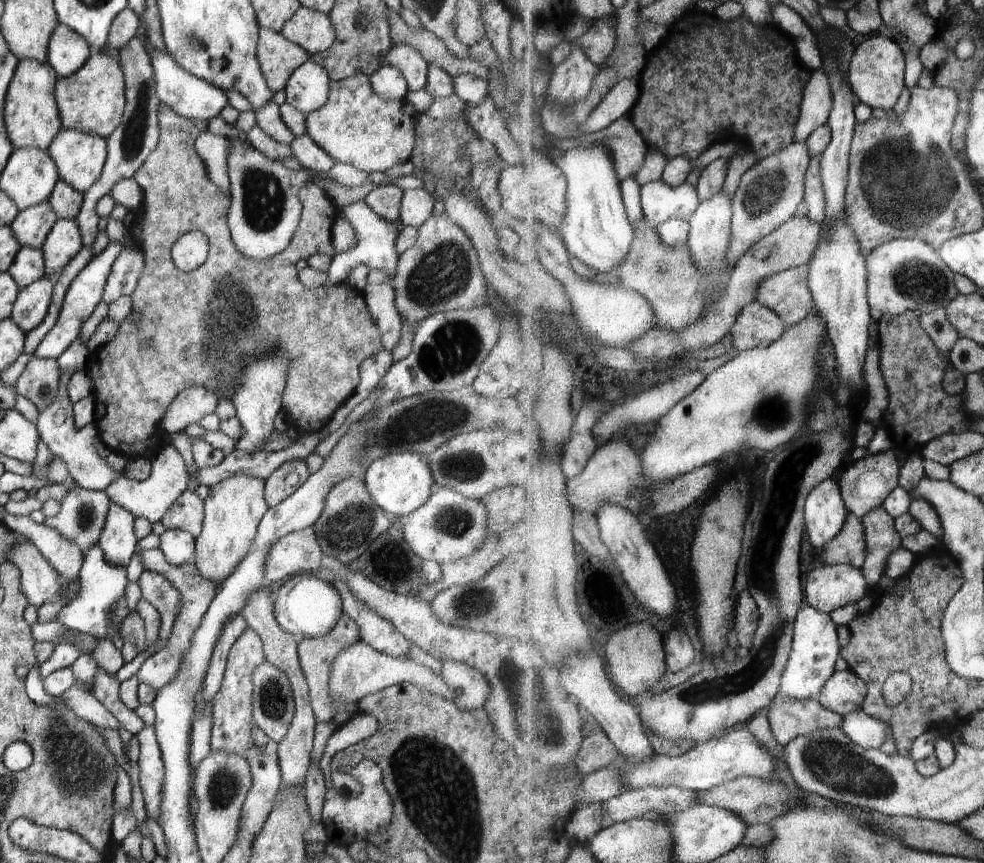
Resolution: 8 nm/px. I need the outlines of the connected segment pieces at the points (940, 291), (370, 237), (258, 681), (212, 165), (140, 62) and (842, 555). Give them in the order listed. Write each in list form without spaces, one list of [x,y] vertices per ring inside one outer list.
[[[900,238],[876,248],[867,257],[869,267],[869,303],[873,320],[880,322],[885,314],[902,317],[906,312],[918,314],[934,314],[936,310],[948,310],[960,296],[962,290],[958,286],[958,272],[954,272],[939,251],[924,239]]]
[[[364,201],[344,206],[344,208],[339,210],[339,214],[342,214],[350,222],[350,226],[352,226],[352,230],[356,234],[356,246],[344,254],[332,256],[333,259],[327,271],[329,284],[339,285],[346,283],[349,271],[356,268],[358,264],[364,264],[364,266],[368,266],[371,269],[378,268],[378,270],[384,270],[388,274],[390,281],[392,281],[394,274],[396,274],[399,258],[399,254],[396,254],[396,249],[394,248],[394,240],[396,240],[398,230],[392,224],[388,224],[384,218],[380,218],[378,214],[374,214]]]
[[[268,661],[254,670],[252,678],[253,722],[270,740],[279,743],[295,715],[290,682],[282,670]]]
[[[202,133],[195,140],[195,149],[198,156],[202,158],[206,170],[212,173],[210,180],[224,192],[229,192],[228,189],[225,189],[229,184],[229,179],[224,171],[230,146],[232,144],[230,144],[228,137],[217,137],[212,134]]]
[[[134,36],[124,48],[119,50],[118,64],[124,72],[124,114],[116,130],[106,139],[107,158],[103,166],[98,182],[84,194],[82,208],[75,221],[78,223],[78,230],[82,233],[83,246],[91,246],[98,234],[99,216],[96,214],[96,204],[100,198],[110,192],[110,189],[120,180],[130,178],[144,162],[144,159],[156,148],[160,136],[158,128],[158,104],[161,104],[156,96],[154,88],[154,74],[152,64],[148,60],[148,53],[139,39]]]
[[[849,514],[842,532],[824,548],[815,551],[814,562],[817,566],[848,563],[862,569],[866,565],[866,552],[868,541],[864,521],[856,514]]]

